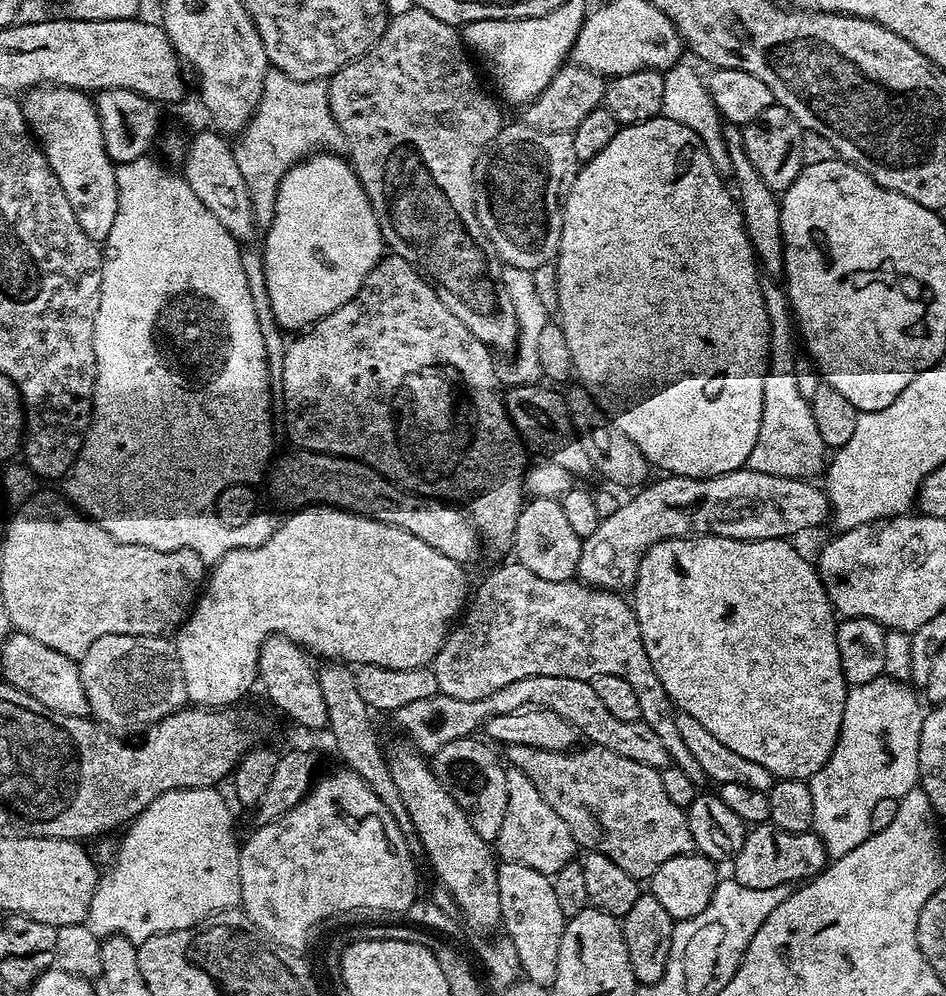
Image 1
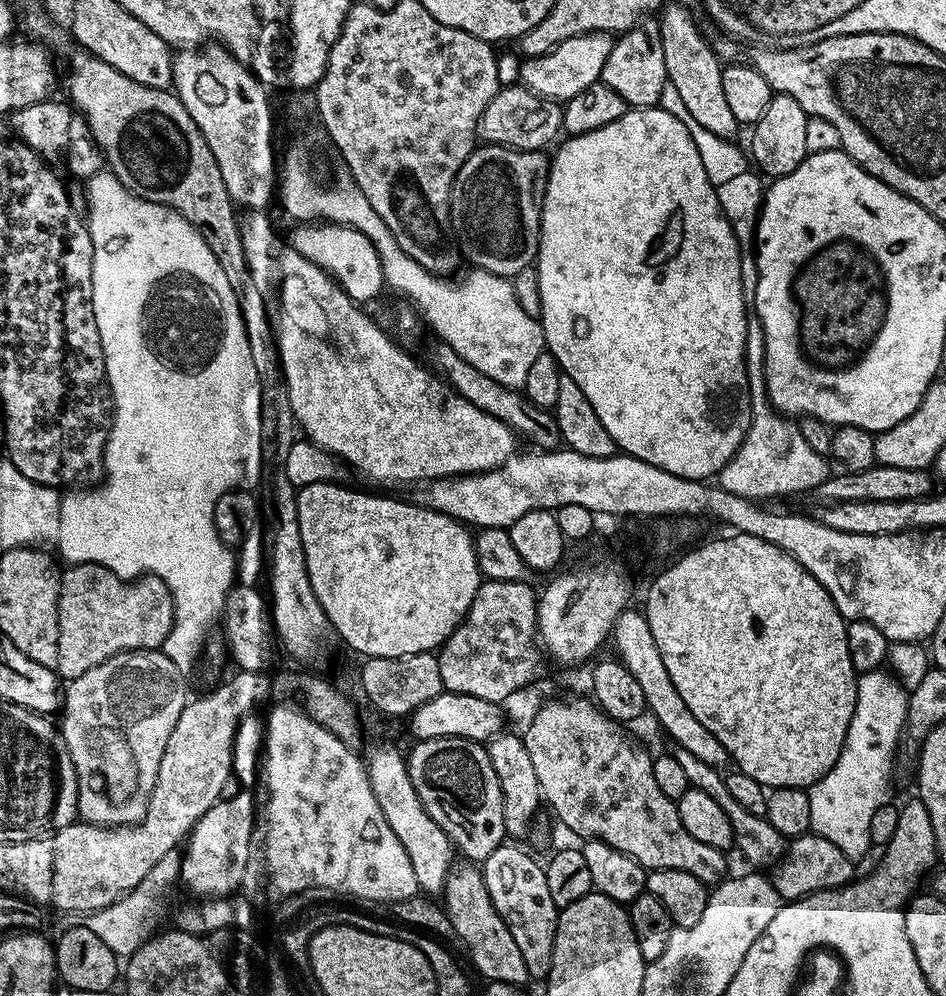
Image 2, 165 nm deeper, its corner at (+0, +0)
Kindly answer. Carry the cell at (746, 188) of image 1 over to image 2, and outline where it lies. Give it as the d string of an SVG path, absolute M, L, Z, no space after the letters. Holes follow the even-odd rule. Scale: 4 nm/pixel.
M667 4L659 9L658 19L668 83L678 90L678 98L682 98L686 110L690 110L690 114L698 118L699 124L710 130L710 134L718 134L723 140L732 140L738 125L722 91L722 61L710 40L708 44L707 38L700 33L691 10L684 4Z

